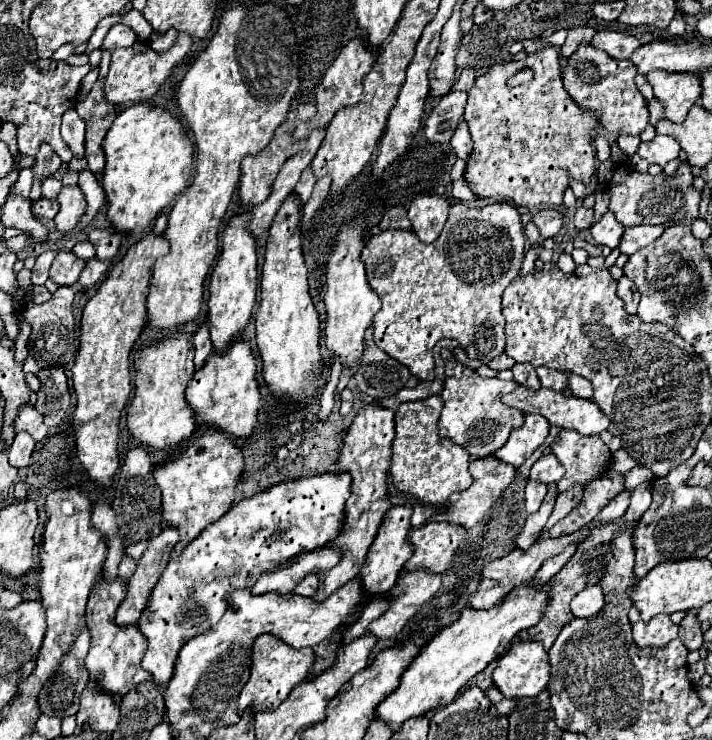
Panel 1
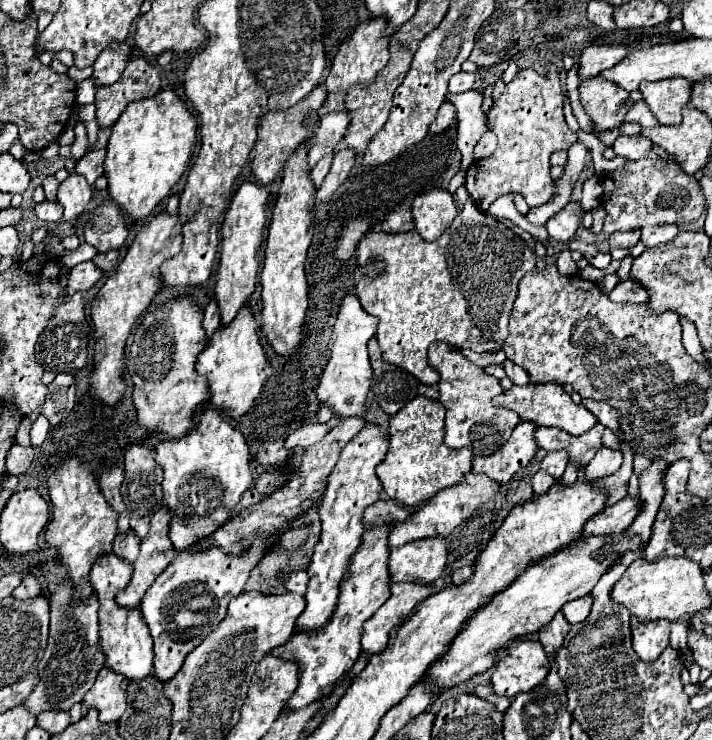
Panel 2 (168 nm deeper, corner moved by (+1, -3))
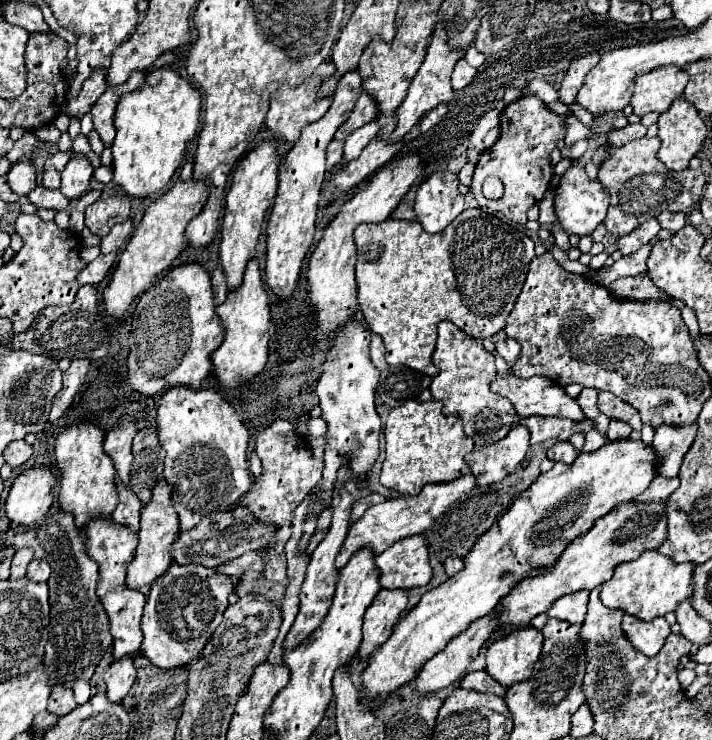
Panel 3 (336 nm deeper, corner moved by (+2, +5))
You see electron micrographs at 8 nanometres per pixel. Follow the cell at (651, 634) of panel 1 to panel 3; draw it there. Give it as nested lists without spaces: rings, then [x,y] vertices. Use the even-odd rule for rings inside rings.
[[[624,615],[622,617],[622,631],[624,631],[626,639],[640,653],[644,653],[646,657],[654,657],[662,649],[666,637],[670,635],[670,625],[664,617],[646,623],[646,621],[640,621],[632,615]]]

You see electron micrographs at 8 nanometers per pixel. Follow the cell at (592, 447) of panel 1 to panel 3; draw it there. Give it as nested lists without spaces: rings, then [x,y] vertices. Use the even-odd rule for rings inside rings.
[[[528,417],[528,419],[518,419],[518,423],[524,423],[530,431],[530,443],[542,443],[548,439],[568,439],[574,433],[588,433],[594,429],[594,421],[584,419],[580,423],[570,421],[570,419],[560,419],[560,417]]]

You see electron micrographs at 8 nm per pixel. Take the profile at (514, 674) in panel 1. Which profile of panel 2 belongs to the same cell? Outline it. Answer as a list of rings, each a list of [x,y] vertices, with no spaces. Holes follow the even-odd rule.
[[[513,641],[491,675],[491,685],[497,695],[515,697],[521,691],[531,691],[545,681],[549,673],[549,657],[539,641]]]

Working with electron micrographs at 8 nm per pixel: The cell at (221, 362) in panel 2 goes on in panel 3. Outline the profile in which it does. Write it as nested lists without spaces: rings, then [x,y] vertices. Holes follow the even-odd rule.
[[[256,257],[248,261],[242,287],[230,291],[226,301],[216,309],[218,317],[224,323],[226,337],[224,343],[212,353],[214,373],[218,375],[224,387],[236,387],[244,379],[258,375],[268,361],[268,341],[270,341],[270,297],[266,293],[260,267]]]

